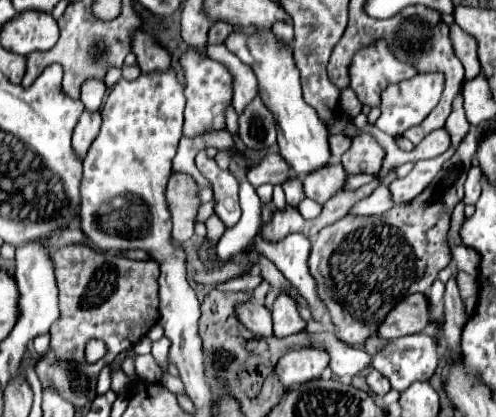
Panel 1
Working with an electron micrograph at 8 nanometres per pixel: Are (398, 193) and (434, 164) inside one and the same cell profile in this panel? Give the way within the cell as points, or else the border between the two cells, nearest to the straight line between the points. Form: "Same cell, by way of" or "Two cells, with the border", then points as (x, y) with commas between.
Same cell, by way of (434, 171)

